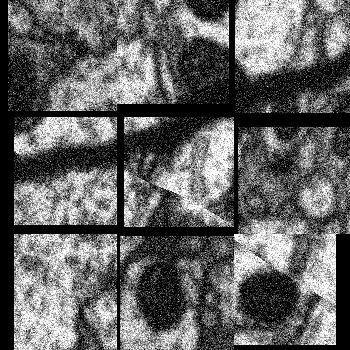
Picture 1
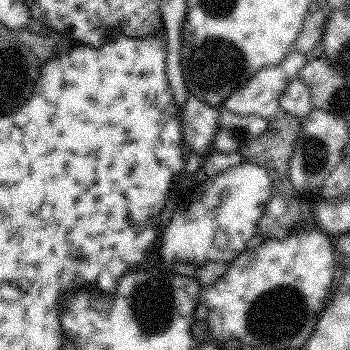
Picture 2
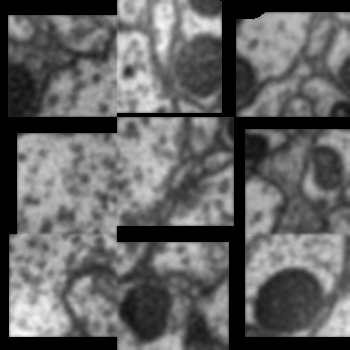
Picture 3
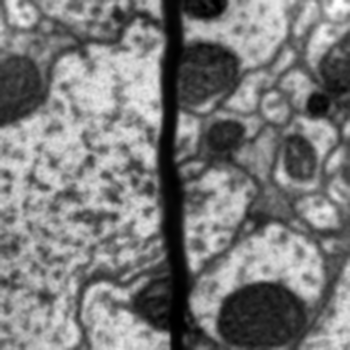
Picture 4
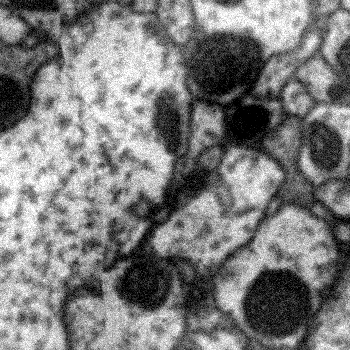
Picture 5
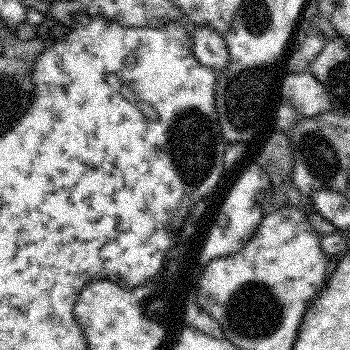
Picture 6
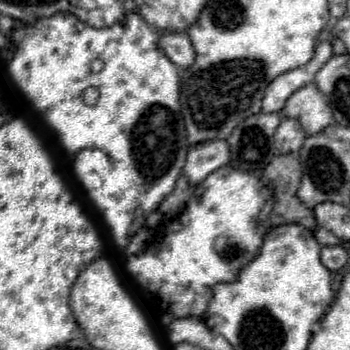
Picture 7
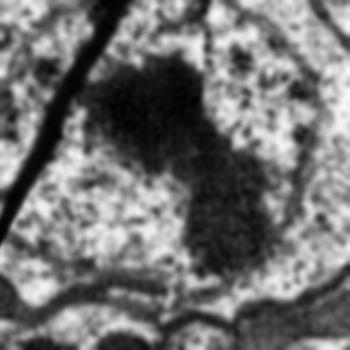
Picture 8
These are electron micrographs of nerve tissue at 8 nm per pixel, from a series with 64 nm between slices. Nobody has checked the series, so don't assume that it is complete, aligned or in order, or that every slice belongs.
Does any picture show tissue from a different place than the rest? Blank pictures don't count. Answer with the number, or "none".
8

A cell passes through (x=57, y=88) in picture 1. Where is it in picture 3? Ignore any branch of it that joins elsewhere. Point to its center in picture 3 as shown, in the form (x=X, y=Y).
(x=83, y=206)

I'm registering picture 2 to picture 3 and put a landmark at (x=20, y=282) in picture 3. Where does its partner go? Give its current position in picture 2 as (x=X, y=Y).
(x=11, y=295)

